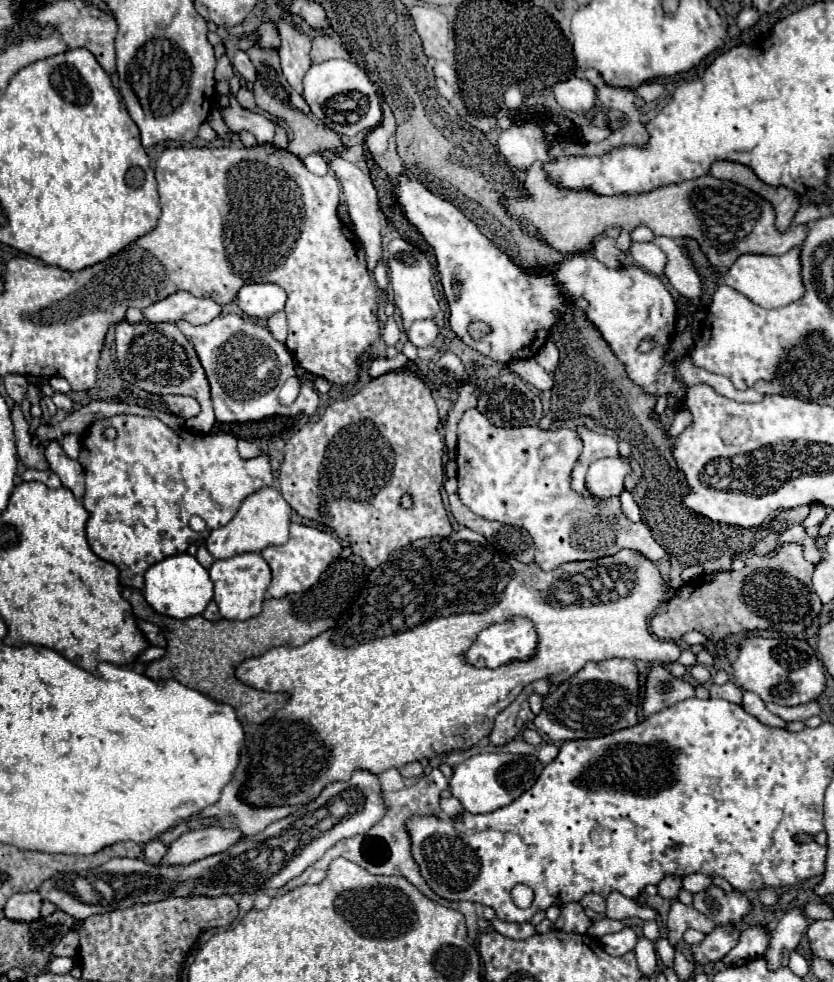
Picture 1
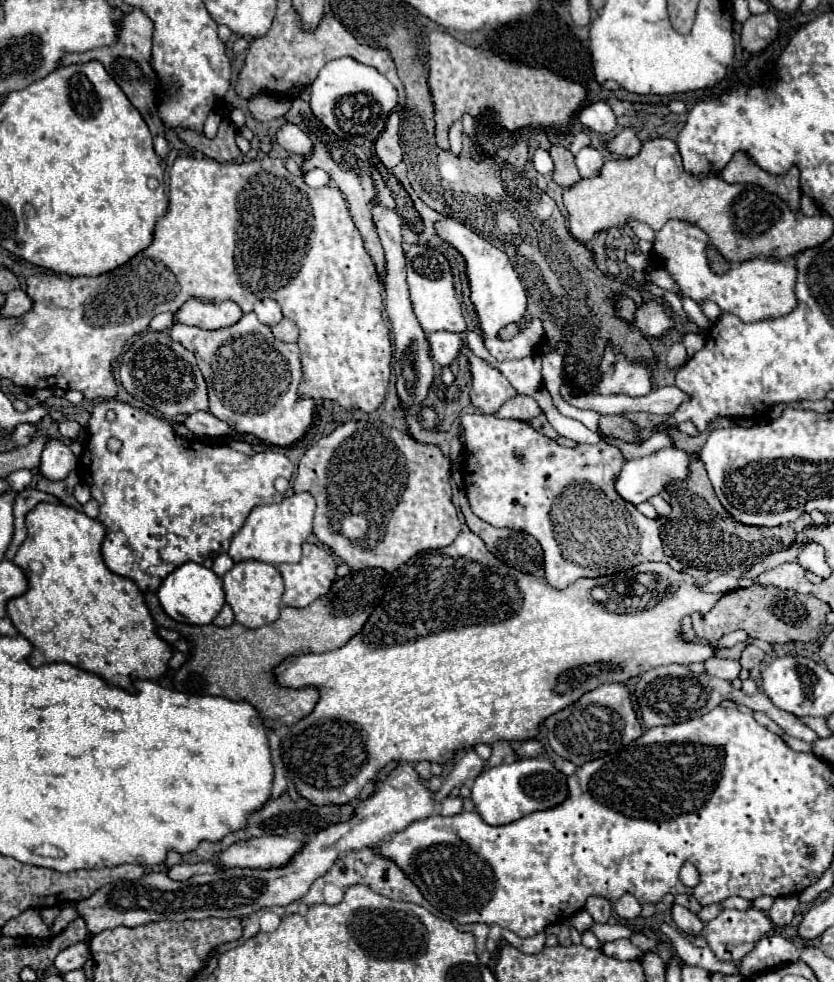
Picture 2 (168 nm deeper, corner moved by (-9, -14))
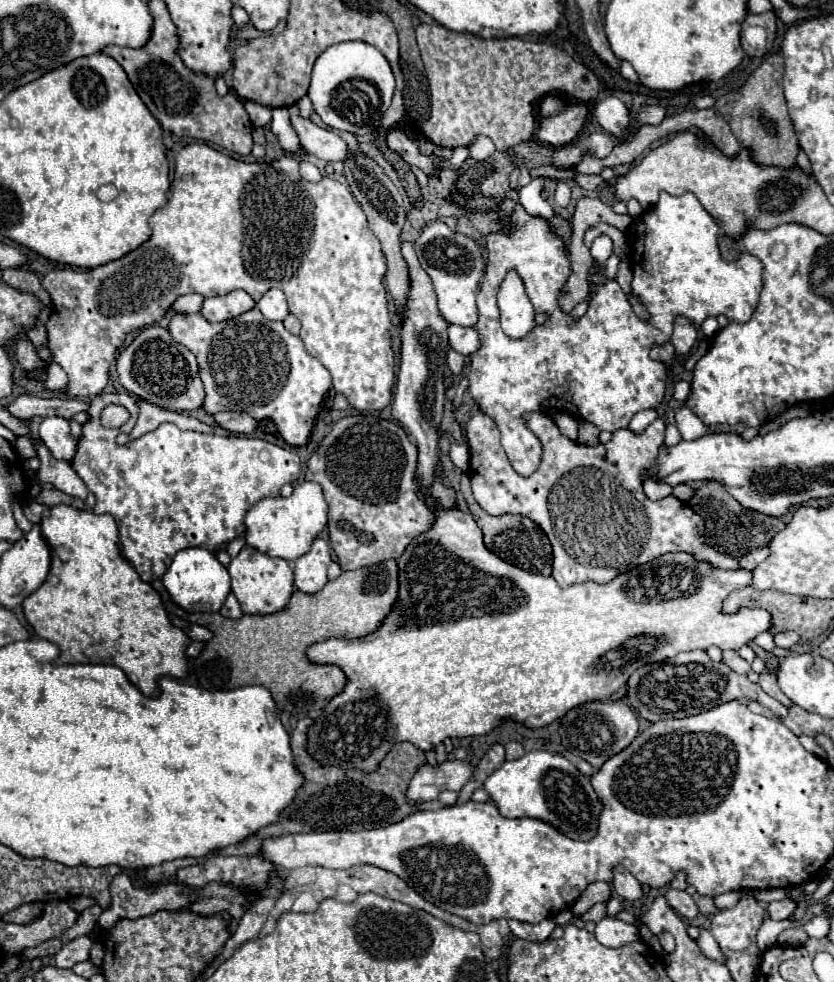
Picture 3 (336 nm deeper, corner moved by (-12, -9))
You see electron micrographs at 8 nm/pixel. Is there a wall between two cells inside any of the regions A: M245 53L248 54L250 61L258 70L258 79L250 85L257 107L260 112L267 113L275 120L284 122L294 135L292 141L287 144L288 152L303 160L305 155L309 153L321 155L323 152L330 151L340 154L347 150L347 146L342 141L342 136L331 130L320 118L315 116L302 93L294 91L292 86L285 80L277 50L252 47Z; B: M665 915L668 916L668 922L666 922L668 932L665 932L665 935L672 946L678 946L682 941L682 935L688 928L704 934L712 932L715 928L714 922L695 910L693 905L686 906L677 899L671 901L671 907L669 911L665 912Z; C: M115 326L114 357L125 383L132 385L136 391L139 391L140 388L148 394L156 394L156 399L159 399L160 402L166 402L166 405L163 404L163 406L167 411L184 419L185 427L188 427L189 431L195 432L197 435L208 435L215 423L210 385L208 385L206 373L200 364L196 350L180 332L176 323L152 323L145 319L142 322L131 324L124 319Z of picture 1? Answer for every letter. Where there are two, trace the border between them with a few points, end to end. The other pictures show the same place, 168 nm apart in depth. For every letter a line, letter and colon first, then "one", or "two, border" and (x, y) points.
A: one
B: one
C: two, border (158, 398), (164, 394), (191, 396), (199, 404), (200, 410), (185, 421)

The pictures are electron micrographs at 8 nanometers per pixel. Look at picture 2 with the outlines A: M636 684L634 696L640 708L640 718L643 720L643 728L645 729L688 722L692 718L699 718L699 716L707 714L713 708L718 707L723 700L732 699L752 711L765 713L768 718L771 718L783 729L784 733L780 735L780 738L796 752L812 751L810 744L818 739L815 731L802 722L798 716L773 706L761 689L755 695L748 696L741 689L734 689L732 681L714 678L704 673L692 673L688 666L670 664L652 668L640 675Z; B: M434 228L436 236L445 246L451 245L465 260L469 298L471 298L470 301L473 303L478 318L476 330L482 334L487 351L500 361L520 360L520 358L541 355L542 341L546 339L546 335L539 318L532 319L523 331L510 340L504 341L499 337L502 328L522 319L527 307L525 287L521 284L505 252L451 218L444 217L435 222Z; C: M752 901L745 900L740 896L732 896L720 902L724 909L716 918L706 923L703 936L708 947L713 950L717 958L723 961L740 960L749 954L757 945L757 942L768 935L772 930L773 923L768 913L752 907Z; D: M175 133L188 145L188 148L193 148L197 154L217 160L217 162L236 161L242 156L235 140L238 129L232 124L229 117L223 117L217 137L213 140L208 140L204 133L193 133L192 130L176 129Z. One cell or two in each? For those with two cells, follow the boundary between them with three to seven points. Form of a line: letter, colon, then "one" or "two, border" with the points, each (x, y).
A: two, border (784, 733), (799, 737), (809, 744)
B: one
C: two, border (751, 907), (745, 909), (724, 909)
D: one

